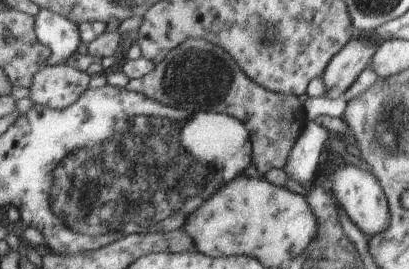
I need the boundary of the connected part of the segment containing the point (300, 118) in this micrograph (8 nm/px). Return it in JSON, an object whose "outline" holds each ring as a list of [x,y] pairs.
{"outline":[[[188,38],[187,42],[180,43],[155,68],[138,79],[131,79],[126,86],[129,92],[138,92],[152,98],[164,105],[181,109],[185,116],[198,112],[210,112],[217,114],[228,114],[239,119],[248,130],[252,142],[252,164],[263,176],[271,168],[283,168],[289,152],[293,150],[296,140],[305,125],[306,116],[304,104],[297,95],[276,93],[253,82],[240,66],[221,47],[211,44],[205,39]]]}

